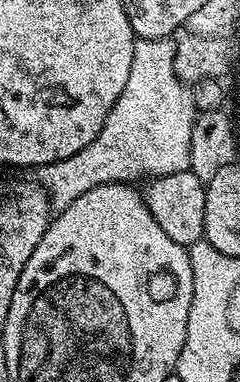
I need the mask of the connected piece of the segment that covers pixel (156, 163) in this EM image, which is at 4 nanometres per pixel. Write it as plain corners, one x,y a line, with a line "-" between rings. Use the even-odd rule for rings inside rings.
136,39
133,46
133,66
129,66
129,82
125,82
125,90
121,90
121,98
109,110
109,118
105,118
105,126
101,126
101,134
85,146
85,150
77,150
64,160
52,164
44,164
41,168
43,177
41,183
51,198
52,209
56,213
64,212
69,205
77,202
81,194
93,190
102,184
117,184
134,181
134,176
168,176
190,169
189,150
191,149
191,135
197,109
188,85
177,78
173,70
175,57
174,39
166,40
140,40

